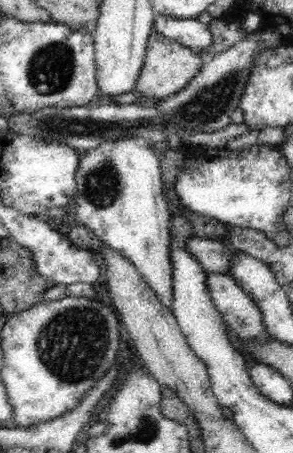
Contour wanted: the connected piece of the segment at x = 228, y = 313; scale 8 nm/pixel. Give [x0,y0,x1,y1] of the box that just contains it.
[207,273,270,340]

